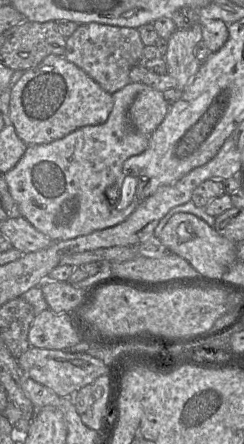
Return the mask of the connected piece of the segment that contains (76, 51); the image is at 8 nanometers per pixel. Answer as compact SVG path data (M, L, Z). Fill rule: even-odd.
M86 23L77 27L66 39L64 57L91 77L99 86L114 94L130 84L131 69L144 63L144 44L136 28L118 27L99 23Z

